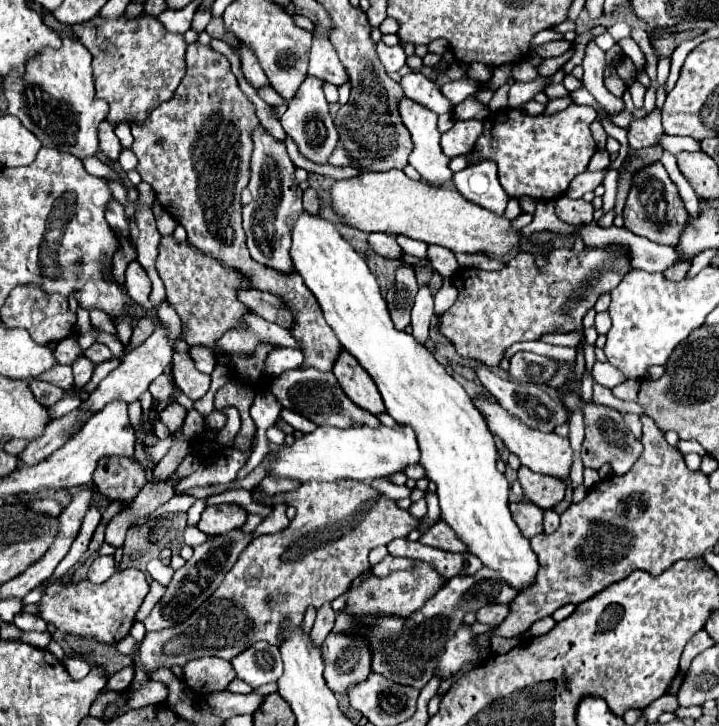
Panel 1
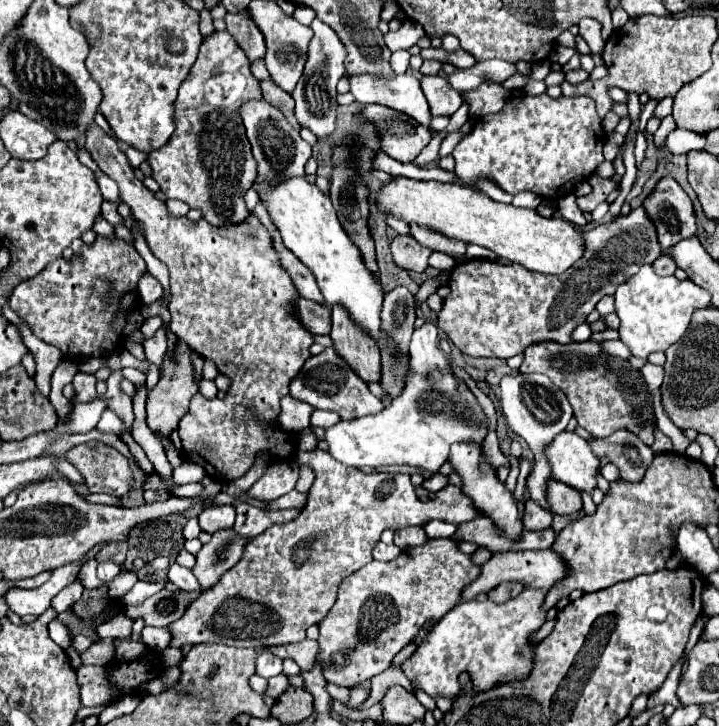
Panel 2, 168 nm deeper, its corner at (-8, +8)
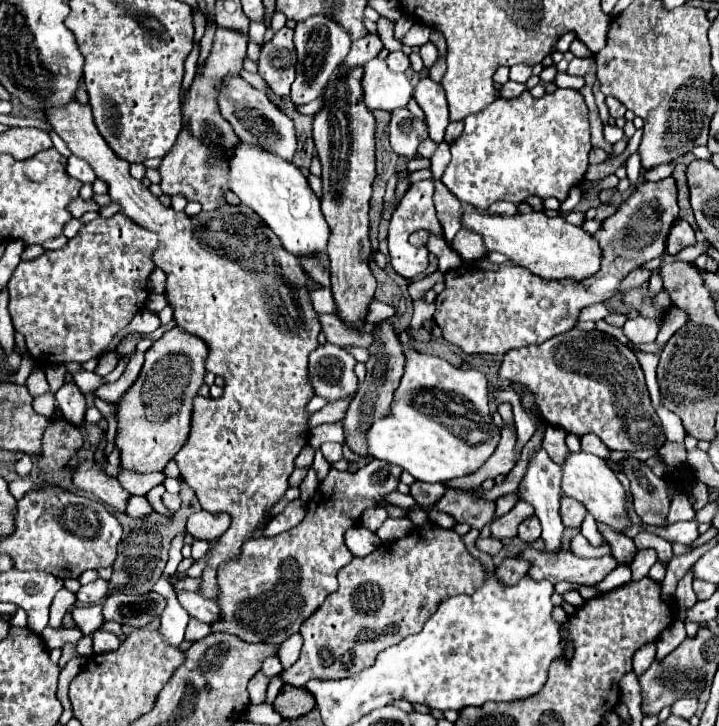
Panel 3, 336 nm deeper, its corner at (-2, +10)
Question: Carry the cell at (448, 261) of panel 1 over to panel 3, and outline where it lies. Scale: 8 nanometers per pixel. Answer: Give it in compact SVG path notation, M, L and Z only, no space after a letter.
M421 180L409 186L401 198L389 224L389 262L395 268L395 256L403 256L403 242L415 230L427 230L429 234L443 236L441 222L437 220L433 206L433 180Z

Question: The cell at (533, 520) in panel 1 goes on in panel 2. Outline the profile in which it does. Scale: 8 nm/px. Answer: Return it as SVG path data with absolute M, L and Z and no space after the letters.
M527 500L525 504L525 514L523 514L523 526L527 530L547 530L551 528L553 514L549 510L541 510L533 500Z

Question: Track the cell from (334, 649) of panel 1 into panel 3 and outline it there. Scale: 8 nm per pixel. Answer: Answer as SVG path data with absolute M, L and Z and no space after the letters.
M421 526L415 528L407 538L381 544L375 552L365 558L353 558L341 572L339 572L339 590L333 592L323 606L311 614L303 626L303 648L299 660L291 668L283 670L279 678L283 684L291 686L305 686L311 679L341 680L353 676L367 666L371 666L377 654L389 646L399 644L411 634L421 632L423 624L435 614L437 606L459 594L471 594L483 584L483 566L477 558L473 558L461 542L461 536L453 530L445 530L441 526L429 528Z

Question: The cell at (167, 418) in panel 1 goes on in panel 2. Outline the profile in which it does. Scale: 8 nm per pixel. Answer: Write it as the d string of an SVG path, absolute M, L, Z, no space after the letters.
M177 338L173 352L165 352L163 366L161 366L159 374L161 374L161 378L159 378L157 386L147 396L147 418L145 420L153 434L161 434L161 436L169 438L171 432L177 430L179 420L187 414L191 396L197 394L197 390L199 390L199 380L195 378L195 372L193 372L191 350L181 338Z

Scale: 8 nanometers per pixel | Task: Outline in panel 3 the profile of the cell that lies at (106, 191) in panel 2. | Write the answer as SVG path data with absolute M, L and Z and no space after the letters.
M71 156L67 160L67 172L69 172L69 176L81 180L83 184L93 184L97 180L93 168L87 162L83 162L81 158L77 158L77 156Z

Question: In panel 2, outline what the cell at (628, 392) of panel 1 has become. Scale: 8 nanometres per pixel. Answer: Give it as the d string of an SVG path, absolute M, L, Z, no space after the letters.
M647 362L641 368L641 374L643 374L643 378L645 378L645 382L647 382L647 386L649 386L651 392L657 390L661 386L661 382L663 382L663 366L659 366L659 364Z

